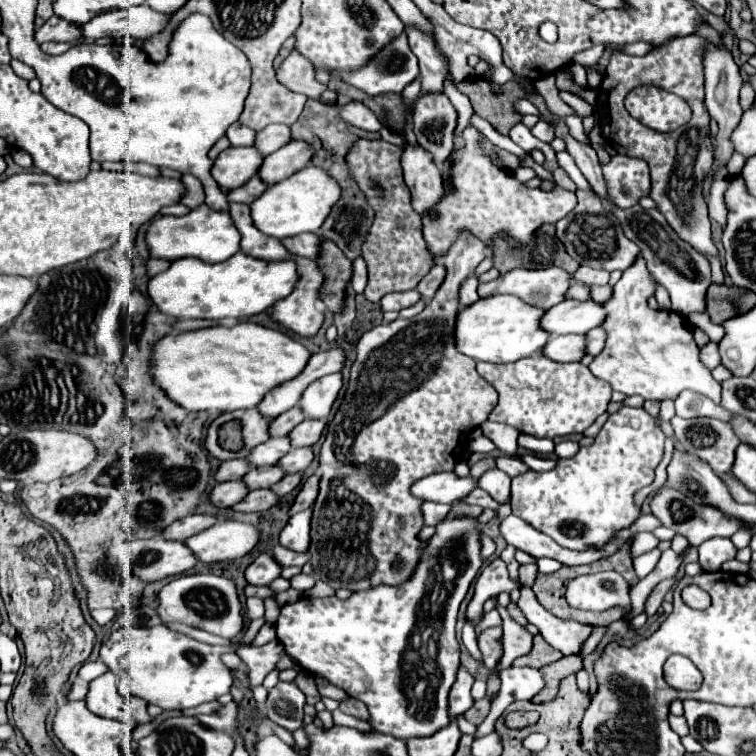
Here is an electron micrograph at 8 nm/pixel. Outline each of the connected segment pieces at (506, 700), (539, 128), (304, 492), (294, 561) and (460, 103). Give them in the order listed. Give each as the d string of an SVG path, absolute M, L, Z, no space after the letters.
M509 667L501 671L501 689L499 697L493 701L489 715L485 721L479 725L475 737L483 737L495 729L495 721L503 715L509 703L513 701L531 701L537 693L543 691L545 681L540 669L531 667Z
M541 119L541 121L539 121L539 123L537 123L537 125L535 125L531 131L533 131L533 135L535 135L537 139L541 139L541 141L547 141L547 143L551 143L551 141L555 139L553 127L551 127L547 121L543 121L543 119Z
M313 473L311 477L305 479L293 507L291 507L291 515L299 513L299 511L305 511L313 505L313 501L317 499L317 489L319 489L319 479L321 479L321 473Z
M275 545L271 549L271 553L273 553L273 557L277 557L277 563L281 567L289 567L289 565L299 565L301 567L309 559L309 553L297 553L297 551L291 551L291 549L283 547L283 545Z
M451 77L445 79L445 95L451 99L451 103L455 105L457 113L459 113L459 125L455 129L455 149L461 149L463 147L463 141L461 141L461 131L471 123L471 113L473 113L473 107L469 103L469 99L453 85Z

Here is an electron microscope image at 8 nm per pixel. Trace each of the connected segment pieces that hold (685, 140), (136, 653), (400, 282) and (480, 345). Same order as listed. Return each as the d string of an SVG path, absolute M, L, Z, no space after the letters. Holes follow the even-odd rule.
M701 35L677 37L667 41L663 47L653 49L647 57L629 57L619 53L617 47L611 63L603 75L599 93L597 93L597 115L601 123L601 135L605 141L617 149L621 155L637 157L647 161L651 169L651 199L657 203L659 211L665 215L667 223L677 231L677 235L693 245L703 255L717 253L717 247L711 241L711 225L707 217L705 199L701 195L701 183L709 165L713 163L713 153L709 147L709 113L703 101L703 55L707 39ZM639 85L661 85L665 91L681 95L691 111L693 119L671 133L657 133L639 121L635 121L623 105L625 95Z
M127 625L121 627L117 631L111 633L111 637L101 645L101 661L109 667L109 671L113 671L119 679L127 677L129 679L129 691L141 699L145 699L147 703L159 705L161 709L193 709L201 703L207 701L215 701L217 697L229 693L233 677L231 671L225 667L225 663L221 661L221 655L227 651L235 651L239 645L245 643L235 643L233 647L229 645L205 645L201 641L195 641L187 635L175 633L163 625L155 625L155 627L135 627L135 625Z
M361 139L361 141L355 143L351 153L347 155L347 161L349 161L347 165L351 169L351 175L355 177L361 191L367 195L369 205L375 209L375 221L373 221L373 225L369 229L369 235L363 243L363 259L365 259L367 269L369 269L369 283L367 283L367 289L365 289L365 297L373 303L381 301L381 297L385 293L415 289L417 283L433 267L433 255L427 251L427 245L425 245L425 239L423 239L423 233L421 233L421 217L411 207L411 193L409 193L407 185L403 181L401 153L403 153L403 147L391 145L387 141L365 141L365 139Z
M493 295L487 299L479 299L471 307L465 307L457 317L457 327L455 327L457 349L473 357L475 361L489 361L489 363L513 363L517 359L529 357L541 351L551 337L541 327L543 315L545 309L527 305L525 301L513 295Z

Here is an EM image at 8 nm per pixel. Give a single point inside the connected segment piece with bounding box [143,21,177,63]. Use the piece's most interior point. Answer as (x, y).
(157, 47)

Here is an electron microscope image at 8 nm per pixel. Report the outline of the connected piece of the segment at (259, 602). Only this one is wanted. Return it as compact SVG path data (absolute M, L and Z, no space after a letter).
M249 597L247 603L245 603L245 615L249 617L249 621L263 617L263 613L265 613L263 599L259 599L259 597Z

